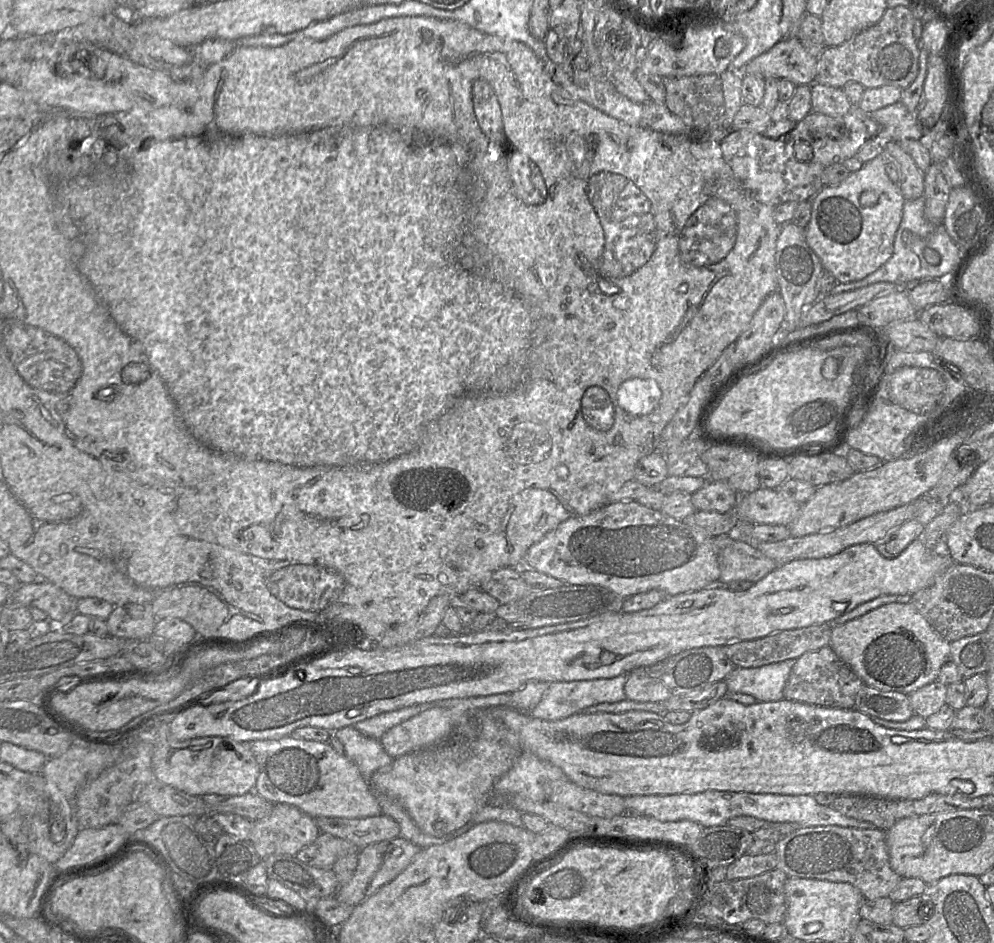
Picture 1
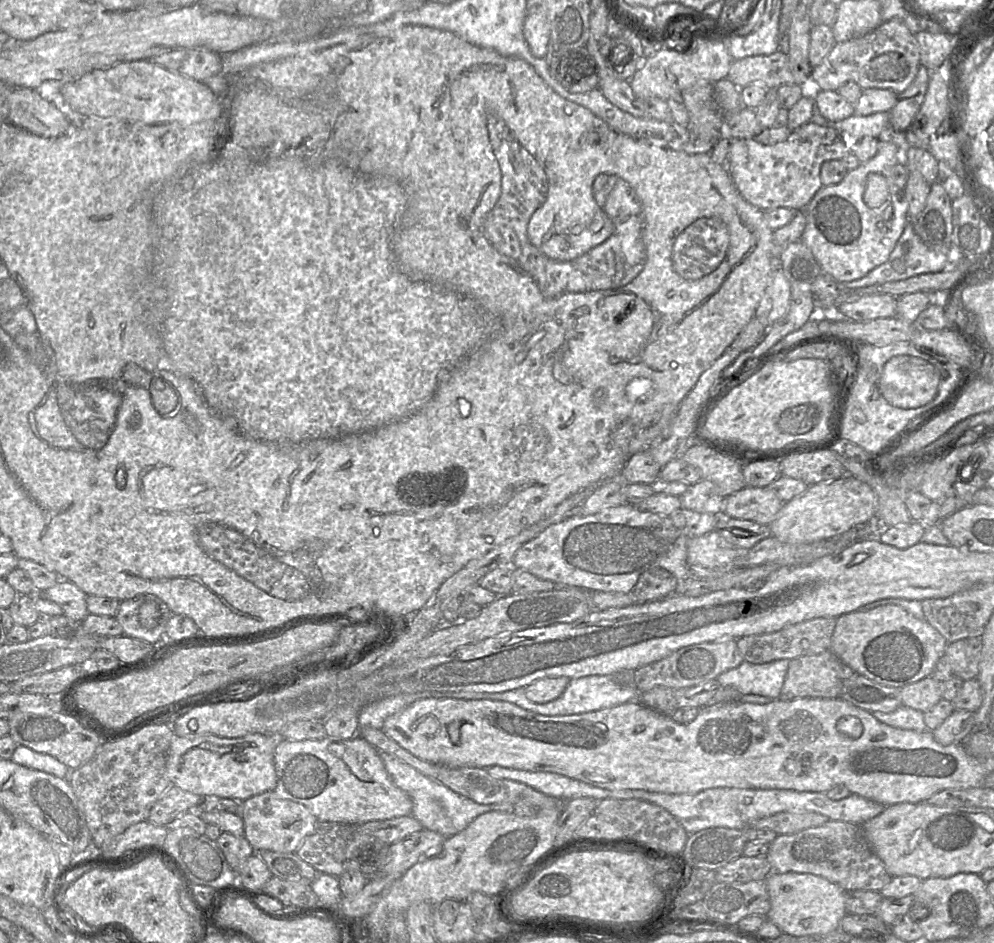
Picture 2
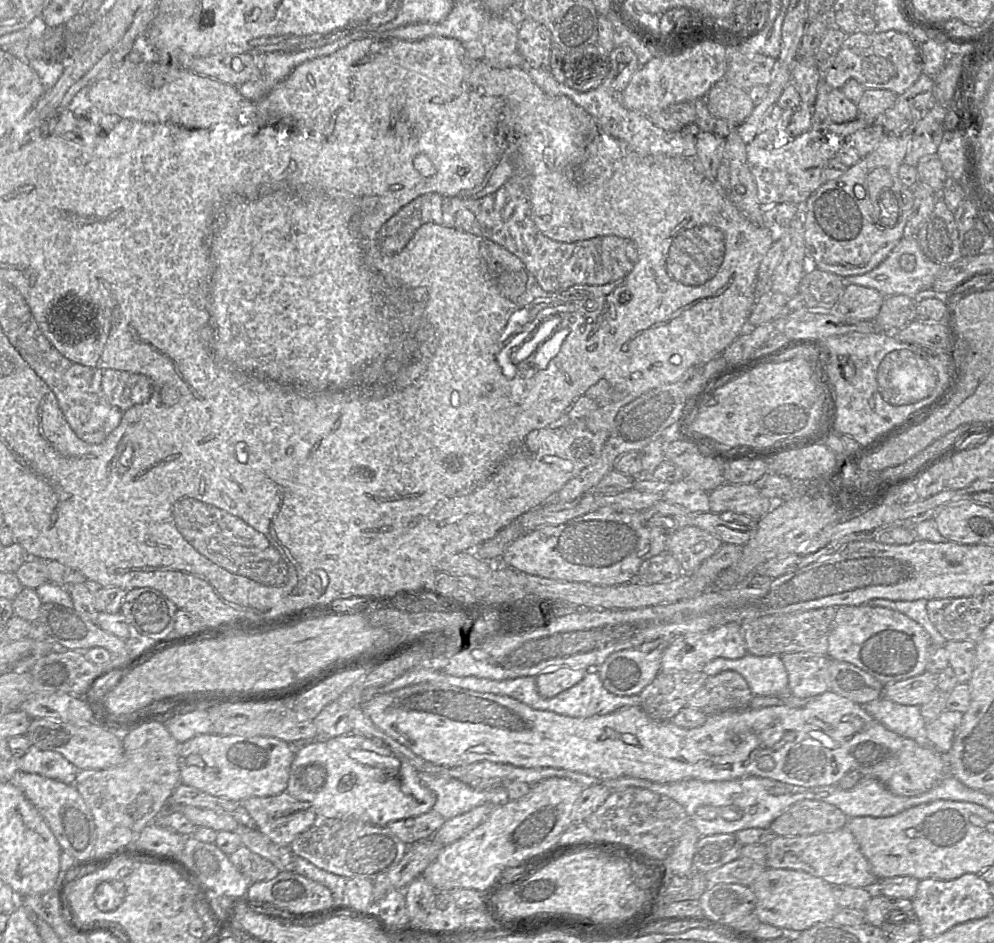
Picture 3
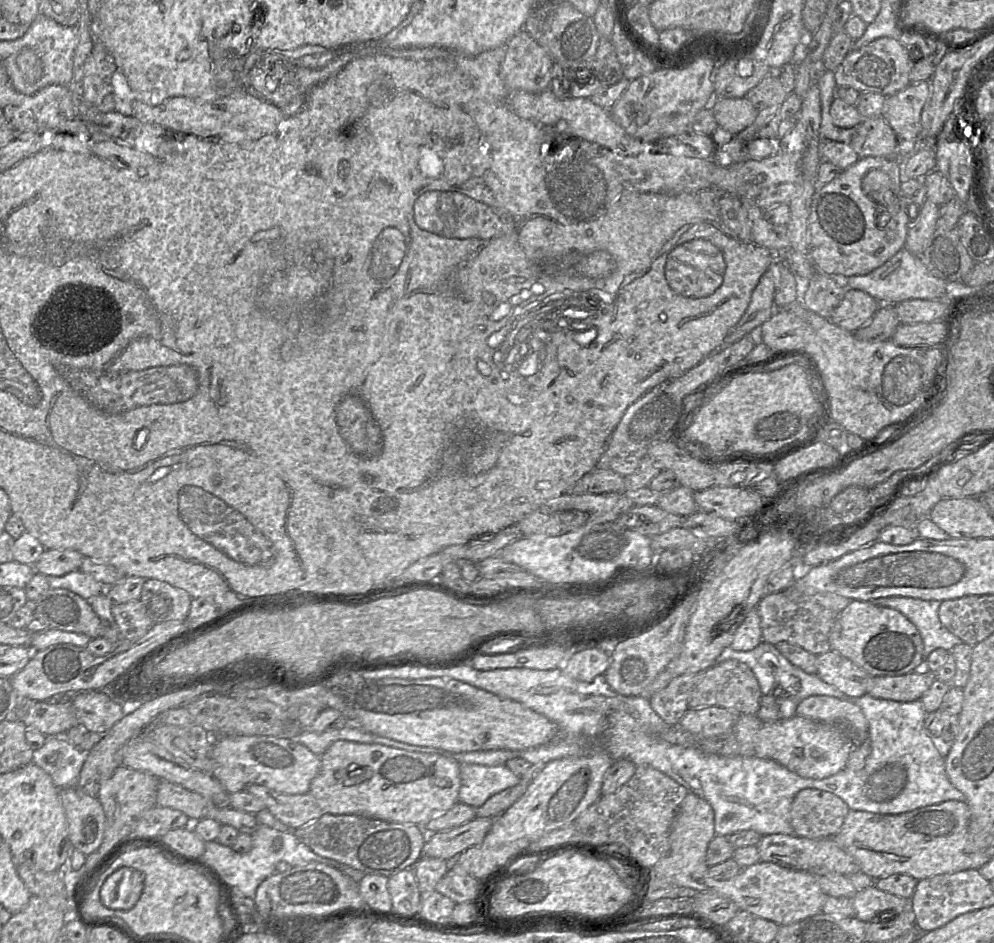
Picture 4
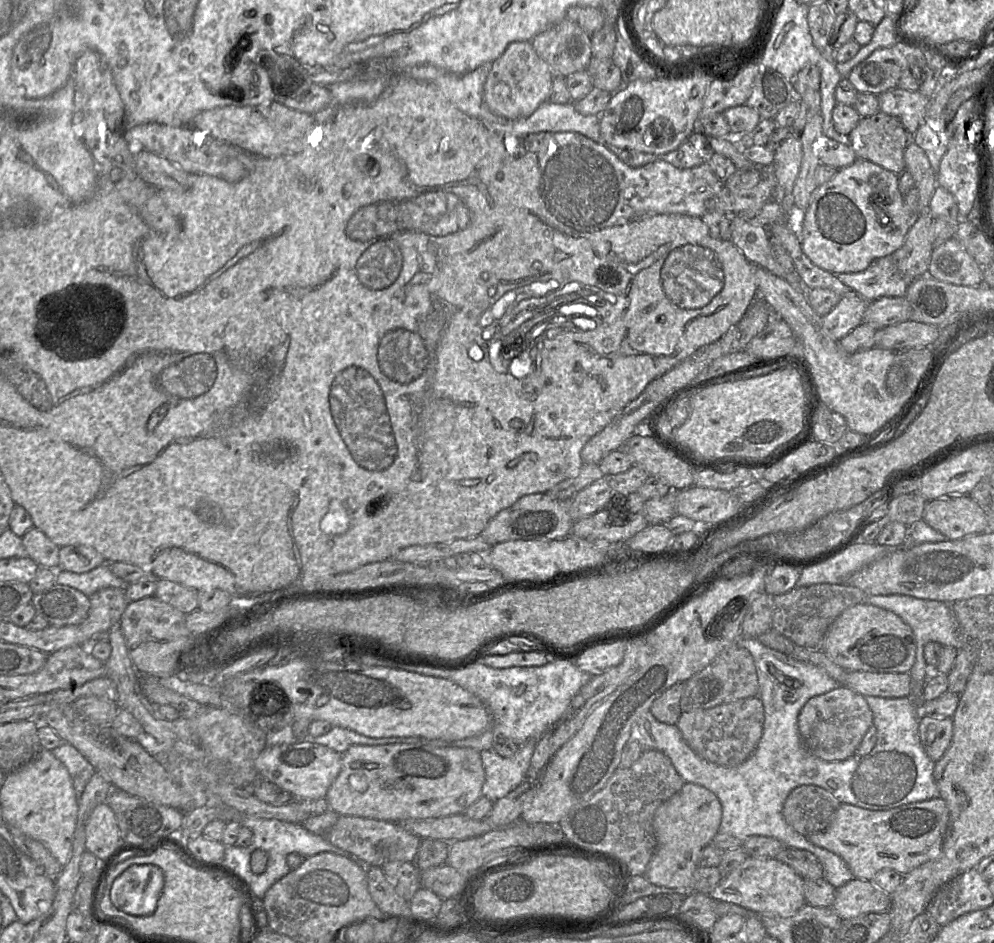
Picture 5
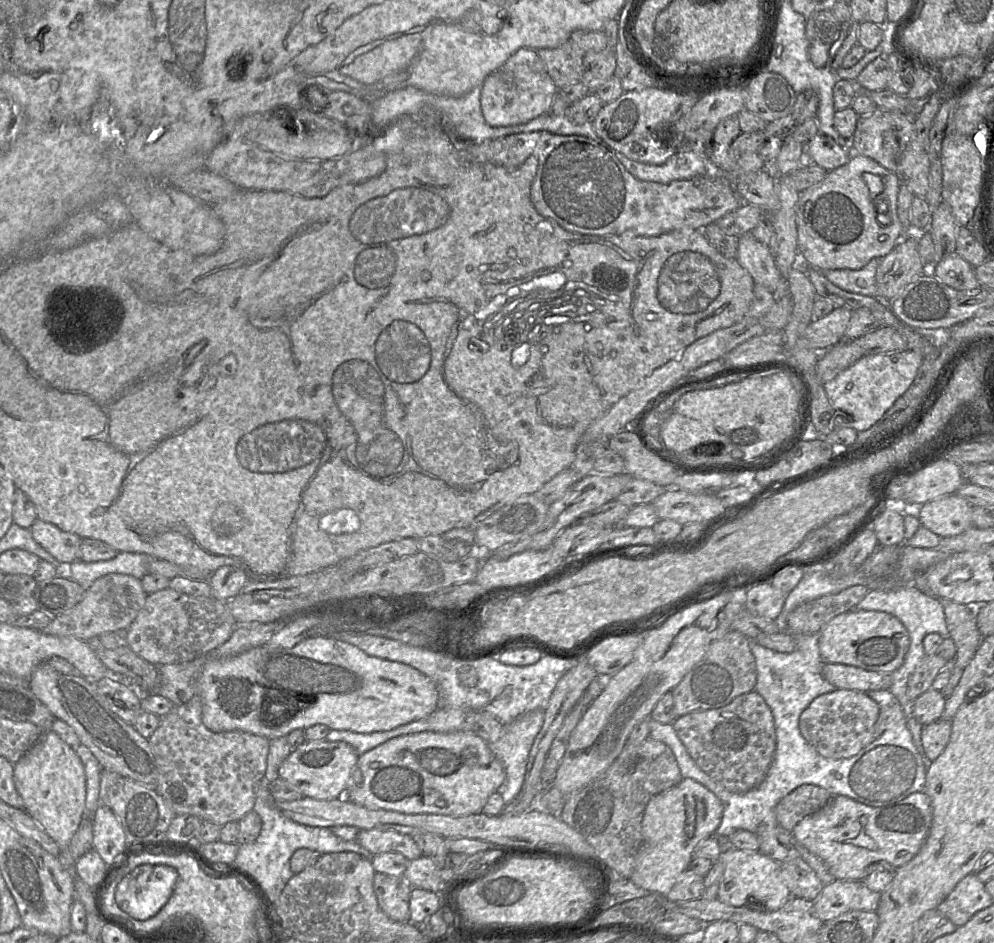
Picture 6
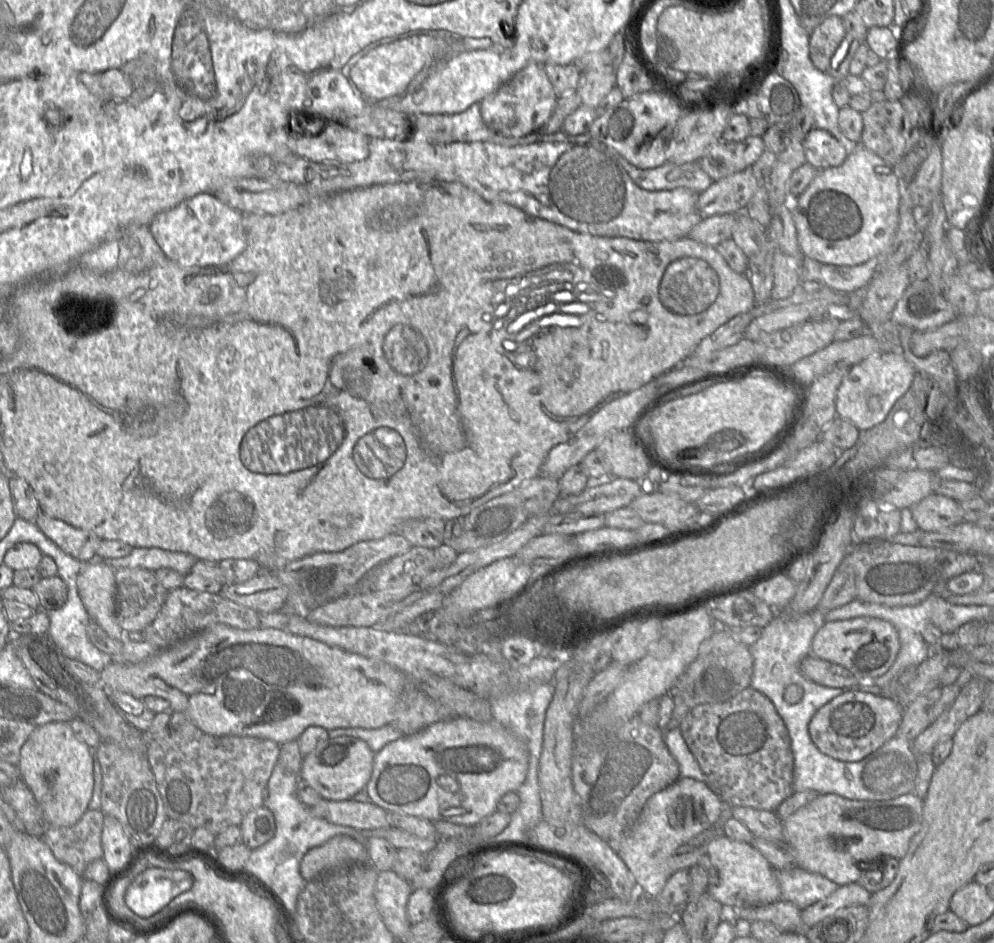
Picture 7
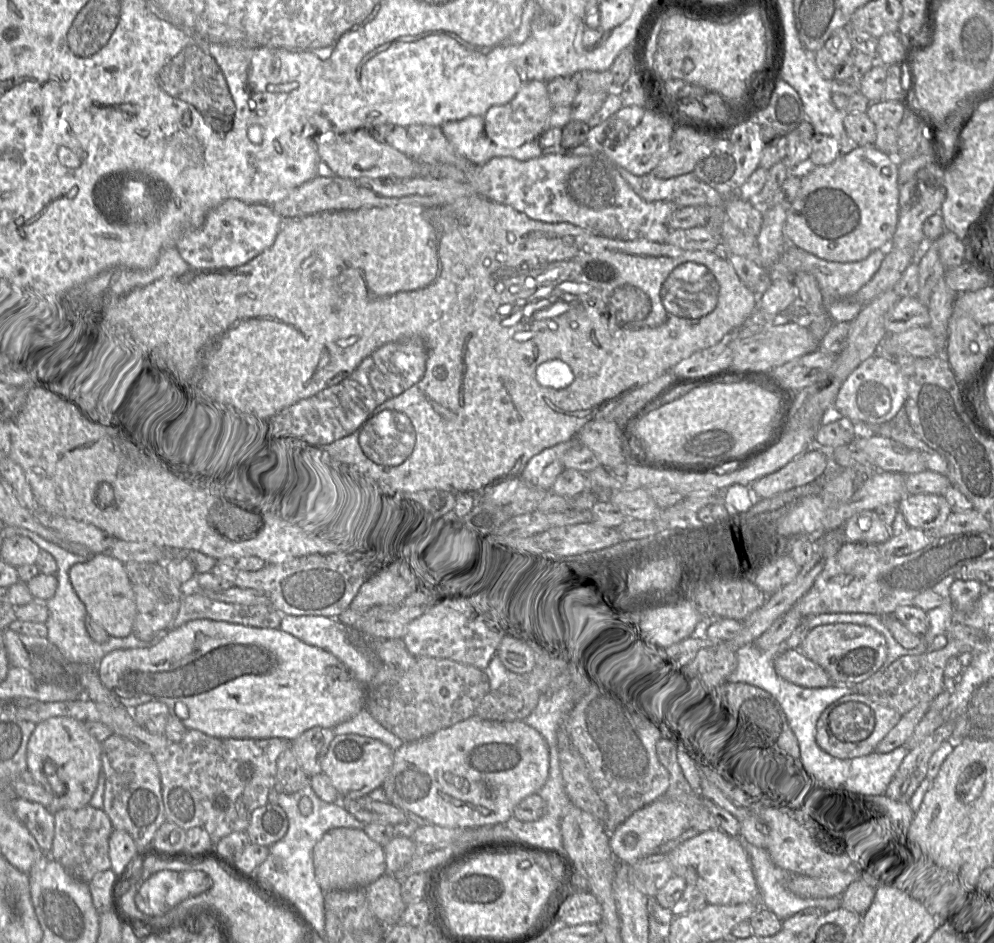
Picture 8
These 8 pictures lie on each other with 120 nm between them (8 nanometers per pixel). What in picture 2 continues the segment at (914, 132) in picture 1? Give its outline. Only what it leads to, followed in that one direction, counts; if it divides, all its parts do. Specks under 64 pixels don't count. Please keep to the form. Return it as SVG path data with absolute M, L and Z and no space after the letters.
M814 102L813 115L812 115L810 121L812 121L818 125L821 125L821 126L832 127L839 131L845 131L858 139L862 139L865 136L869 136L869 137L873 137L873 138L877 139L879 142L892 142L895 145L897 145L901 149L901 151L903 151L903 149L905 149L906 147L913 147L913 146L907 146L905 132L896 131L892 127L892 125L890 123L889 112L877 112L877 113L873 113L870 115L866 115L866 116L861 116L861 115L857 115L854 113L853 115L851 115L850 117L848 117L846 119L832 122L832 121L825 119L820 114L820 112Z

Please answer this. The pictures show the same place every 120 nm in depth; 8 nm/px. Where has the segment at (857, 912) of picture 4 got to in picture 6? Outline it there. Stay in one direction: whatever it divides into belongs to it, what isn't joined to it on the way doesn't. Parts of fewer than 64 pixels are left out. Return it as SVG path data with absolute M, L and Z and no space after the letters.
M834 880L813 901L814 912L822 922L853 910L874 912L880 897L881 893L870 890L862 880Z

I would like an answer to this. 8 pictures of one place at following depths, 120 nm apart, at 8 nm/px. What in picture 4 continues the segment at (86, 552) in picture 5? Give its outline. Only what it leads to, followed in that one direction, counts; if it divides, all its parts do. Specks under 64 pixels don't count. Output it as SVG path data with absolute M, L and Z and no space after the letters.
M71 549L45 550L34 563L37 573L46 576L63 576L80 569L84 556Z

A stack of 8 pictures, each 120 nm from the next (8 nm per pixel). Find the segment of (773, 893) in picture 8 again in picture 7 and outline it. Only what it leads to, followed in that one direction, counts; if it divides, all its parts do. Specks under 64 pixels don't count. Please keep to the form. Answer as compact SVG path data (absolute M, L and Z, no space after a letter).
M798 867L775 870L781 889L781 900L795 904L800 910L832 894L839 886L824 876Z

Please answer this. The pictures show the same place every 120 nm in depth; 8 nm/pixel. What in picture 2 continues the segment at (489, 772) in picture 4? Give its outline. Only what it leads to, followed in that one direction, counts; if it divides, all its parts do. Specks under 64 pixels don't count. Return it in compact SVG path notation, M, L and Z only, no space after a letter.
M379 752L379 755L394 784L410 797L413 803L411 816L421 823L423 829L434 831L448 838L464 830L473 820L483 813L490 811L514 813L513 804L479 804L443 785L434 783L410 765L390 754Z

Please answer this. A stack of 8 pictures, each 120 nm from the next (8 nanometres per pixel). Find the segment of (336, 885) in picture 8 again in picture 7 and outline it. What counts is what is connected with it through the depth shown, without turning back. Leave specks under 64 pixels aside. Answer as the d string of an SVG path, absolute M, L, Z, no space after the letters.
M337 835L309 849L300 862L299 872L308 882L328 871L360 863L369 863L366 846L349 836Z

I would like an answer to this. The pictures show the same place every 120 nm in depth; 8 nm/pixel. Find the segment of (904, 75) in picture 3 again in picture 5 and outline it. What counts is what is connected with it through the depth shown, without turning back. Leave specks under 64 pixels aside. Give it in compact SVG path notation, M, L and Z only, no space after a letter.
M895 46L879 48L856 65L847 79L858 93L880 95L898 87L906 60Z

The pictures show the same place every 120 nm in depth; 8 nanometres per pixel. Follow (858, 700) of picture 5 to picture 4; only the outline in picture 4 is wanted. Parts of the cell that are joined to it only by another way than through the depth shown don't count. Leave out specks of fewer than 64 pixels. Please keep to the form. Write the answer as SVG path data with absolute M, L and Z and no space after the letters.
M809 696L796 708L796 715L843 727L854 745L869 739L869 724L861 708L848 698Z

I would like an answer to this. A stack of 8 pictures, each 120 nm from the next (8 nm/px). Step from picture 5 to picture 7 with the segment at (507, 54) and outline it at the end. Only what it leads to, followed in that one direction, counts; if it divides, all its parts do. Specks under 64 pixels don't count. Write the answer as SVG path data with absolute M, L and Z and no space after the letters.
M531 62L480 102L481 115L494 132L506 137L522 137L542 128L553 114L557 99L544 64Z

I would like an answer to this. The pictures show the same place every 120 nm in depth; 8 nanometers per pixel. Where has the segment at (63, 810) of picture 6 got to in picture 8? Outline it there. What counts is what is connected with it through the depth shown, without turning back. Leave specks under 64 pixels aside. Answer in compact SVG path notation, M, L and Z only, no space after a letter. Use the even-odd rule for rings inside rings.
M50 717L38 724L31 733L26 748L27 770L32 774L34 779L43 783L45 778L50 780L50 785L60 795L54 797L54 804L57 809L80 809L89 805L95 789L99 773L102 768L101 761L101 743L97 741L85 728L84 722L70 717ZM44 762L51 762L55 765L56 770L53 774L46 774L43 770Z

